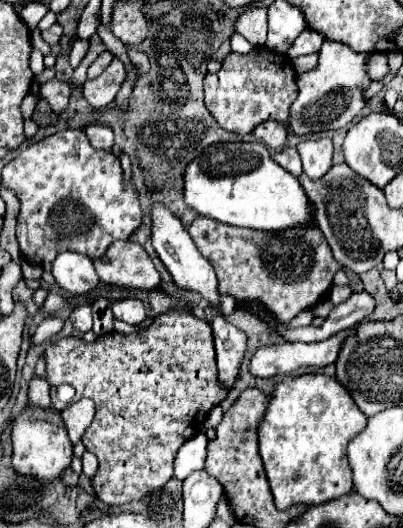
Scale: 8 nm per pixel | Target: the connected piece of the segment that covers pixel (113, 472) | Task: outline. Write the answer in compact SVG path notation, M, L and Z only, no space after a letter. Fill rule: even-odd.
M166 312L164 316L158 316L148 330L138 334L110 332L98 336L96 342L72 336L60 338L44 350L44 360L54 410L64 410L64 404L56 398L56 388L60 384L72 384L76 400L78 396L88 396L96 404L96 418L86 428L82 442L100 462L98 474L92 478L92 486L98 498L108 506L122 506L132 500L140 500L154 488L164 486L174 474L178 448L198 432L206 414L226 398L226 392L218 384L212 328L206 320L188 312Z

